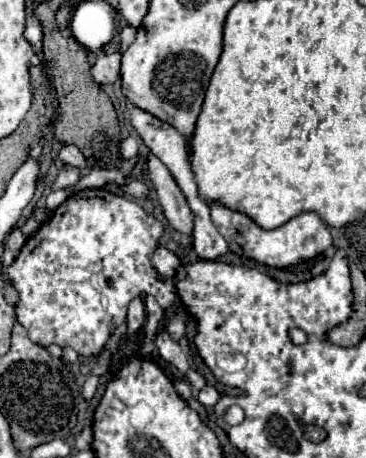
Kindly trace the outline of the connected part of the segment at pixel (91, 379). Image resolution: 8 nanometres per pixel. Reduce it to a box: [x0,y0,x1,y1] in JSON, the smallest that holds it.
[82,375,100,400]

